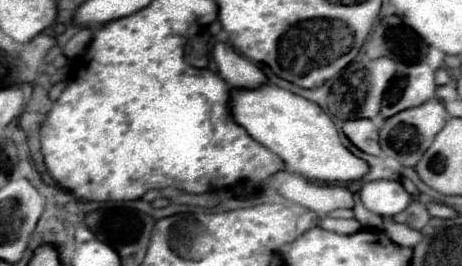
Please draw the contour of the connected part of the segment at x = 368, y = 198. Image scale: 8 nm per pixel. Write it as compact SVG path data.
M365 181L359 189L359 199L369 211L381 217L393 217L405 211L411 195L399 181Z

